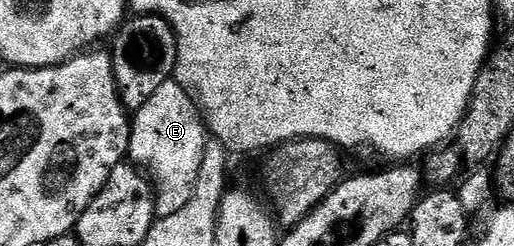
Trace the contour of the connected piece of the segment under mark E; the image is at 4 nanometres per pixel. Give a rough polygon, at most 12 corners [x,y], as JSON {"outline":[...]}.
{"outline":[[174,79],[133,114],[129,160],[157,218],[186,207],[208,142]]}

